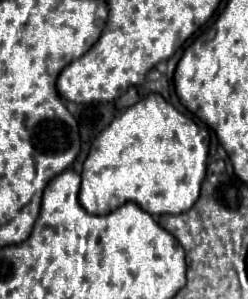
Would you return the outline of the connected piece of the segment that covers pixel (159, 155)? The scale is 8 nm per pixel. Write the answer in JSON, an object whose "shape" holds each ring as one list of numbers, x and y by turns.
{"shape":[[148,94,134,106,126,108,116,116,110,126,106,126,92,142,88,158,82,170,82,184,78,200,90,214,108,214,124,202,136,202,142,210,152,216,160,214,182,214,188,212,198,200,200,186,206,178,206,158,208,158,208,140,198,124,180,114,170,102,160,94]]}

